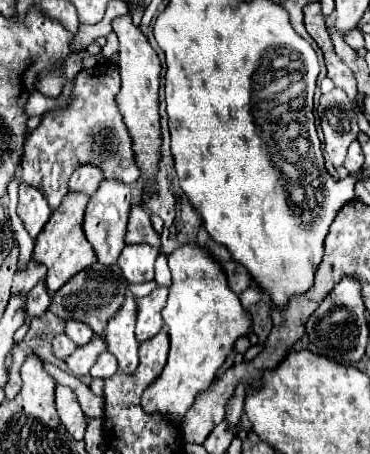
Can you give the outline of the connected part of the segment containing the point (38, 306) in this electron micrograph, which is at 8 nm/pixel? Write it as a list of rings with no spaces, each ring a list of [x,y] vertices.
[[[39,280],[39,284],[35,284],[35,288],[27,294],[27,316],[41,316],[43,312],[47,312],[49,308],[49,292],[47,286],[43,286],[43,280]]]

